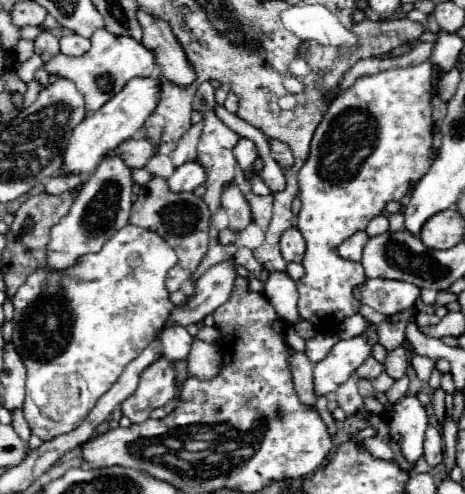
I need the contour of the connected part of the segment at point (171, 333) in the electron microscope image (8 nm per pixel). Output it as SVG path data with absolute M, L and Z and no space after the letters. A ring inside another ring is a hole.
M171 324L171 326L163 328L161 342L163 342L163 356L169 358L171 362L179 362L179 360L187 358L189 350L191 350L193 336L187 332L185 326Z

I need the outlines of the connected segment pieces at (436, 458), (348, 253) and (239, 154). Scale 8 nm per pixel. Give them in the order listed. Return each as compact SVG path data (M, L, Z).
M435 426L425 432L425 460L429 466L437 466L443 460L443 436Z
M357 232L357 234L353 234L351 238L347 238L341 246L339 246L339 254L343 256L343 258L347 258L347 260L353 260L353 262L359 262L361 260L361 252L363 252L363 246L367 244L367 240L369 240L369 236L367 236L367 232Z
M239 138L239 142L237 142L235 148L233 148L233 154L235 154L241 170L245 172L245 176L251 178L251 166L253 166L253 162L255 162L255 158L257 158L257 148L255 148L255 144L253 144L251 140L247 140L247 138Z

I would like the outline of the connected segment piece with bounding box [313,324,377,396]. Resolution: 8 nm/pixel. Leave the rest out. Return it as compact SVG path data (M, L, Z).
M373 324L355 338L339 340L331 352L313 366L313 390L315 396L327 396L335 392L361 364L371 356L371 346L377 342Z

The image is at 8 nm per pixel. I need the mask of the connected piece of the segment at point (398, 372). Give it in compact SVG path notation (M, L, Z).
M399 346L399 348L391 350L391 352L387 352L387 358L385 358L383 364L385 364L385 372L387 372L391 378L395 378L395 380L403 378L403 376L405 376L405 370L407 370L407 366L409 366L407 350L405 350L403 346Z

